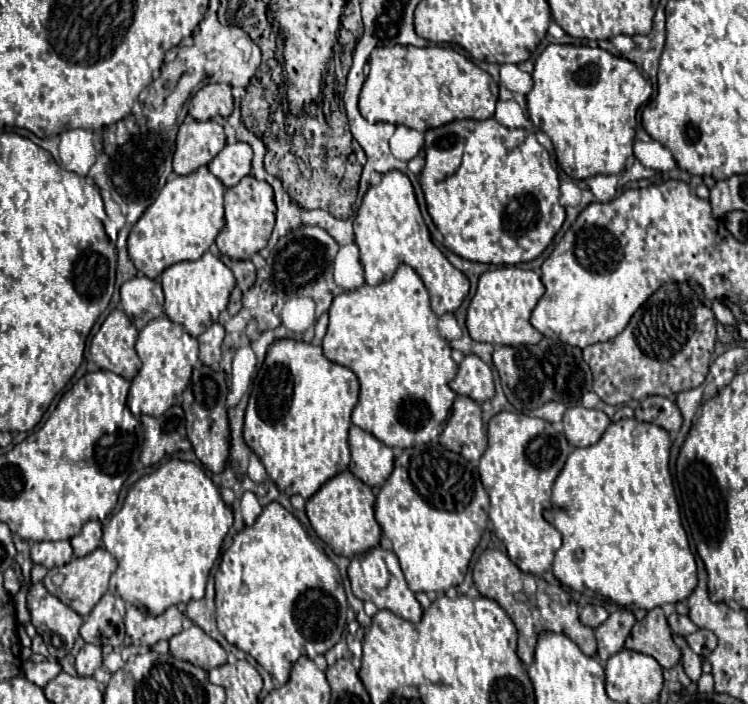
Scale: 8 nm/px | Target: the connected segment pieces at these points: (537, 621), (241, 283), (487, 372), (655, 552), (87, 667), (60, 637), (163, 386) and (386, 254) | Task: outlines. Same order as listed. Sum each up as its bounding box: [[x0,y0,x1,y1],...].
[[474,550,596,666],[220,256,256,292],[450,354,494,402],[544,418,698,610],[76,644,102,676],[28,582,84,660],[128,316,198,416],[354,172,468,318]]

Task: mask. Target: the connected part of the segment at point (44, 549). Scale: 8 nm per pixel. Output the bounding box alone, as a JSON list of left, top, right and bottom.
[30,540,74,568]

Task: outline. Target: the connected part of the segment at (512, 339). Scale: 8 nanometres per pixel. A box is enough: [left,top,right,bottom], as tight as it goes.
[466,266,544,346]

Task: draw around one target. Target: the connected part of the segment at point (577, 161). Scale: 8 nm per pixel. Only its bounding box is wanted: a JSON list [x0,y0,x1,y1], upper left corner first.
[526,44,652,180]

